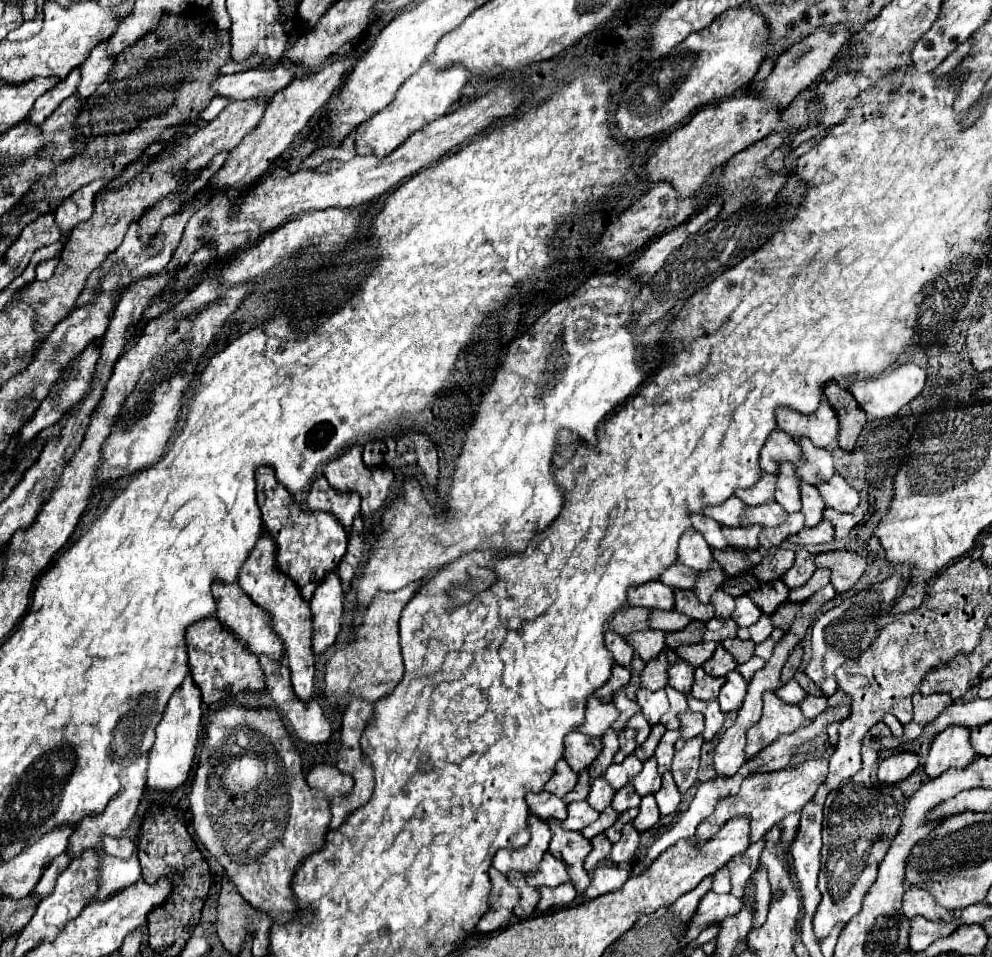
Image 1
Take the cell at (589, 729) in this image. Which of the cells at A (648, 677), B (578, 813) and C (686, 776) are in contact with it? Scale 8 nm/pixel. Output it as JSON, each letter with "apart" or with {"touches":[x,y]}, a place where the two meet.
{"A":"apart","B":"apart","C":"apart"}

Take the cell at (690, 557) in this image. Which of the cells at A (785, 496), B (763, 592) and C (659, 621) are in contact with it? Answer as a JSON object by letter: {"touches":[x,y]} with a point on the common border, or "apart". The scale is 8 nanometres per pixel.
{"A":"apart","B":"apart","C":"apart"}

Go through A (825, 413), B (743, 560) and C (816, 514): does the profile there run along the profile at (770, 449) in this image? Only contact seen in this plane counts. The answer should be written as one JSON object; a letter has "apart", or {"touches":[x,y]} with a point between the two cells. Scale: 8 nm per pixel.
{"A":{"touches":[786,433]},"B":"apart","C":"apart"}

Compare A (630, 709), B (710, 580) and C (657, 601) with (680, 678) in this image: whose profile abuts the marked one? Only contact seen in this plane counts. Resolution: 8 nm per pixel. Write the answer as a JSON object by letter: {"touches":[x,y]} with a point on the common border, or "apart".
{"A":"apart","B":"apart","C":"apart"}

